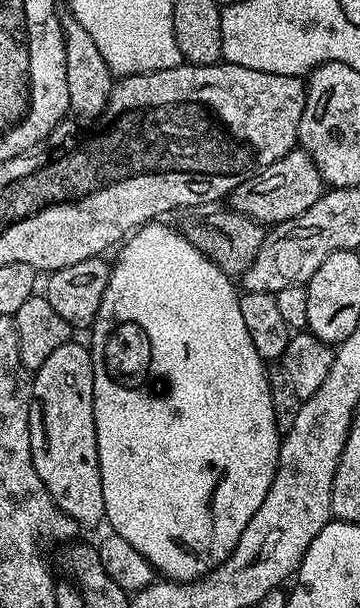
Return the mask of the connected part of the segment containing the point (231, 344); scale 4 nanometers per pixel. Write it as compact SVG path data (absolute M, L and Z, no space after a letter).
M153 222L145 224L143 228L137 228L135 232L131 233L123 241L122 247L115 253L115 255L117 254L116 264L114 260L108 273L106 294L102 294L102 306L98 306L96 321L90 329L90 335L92 335L90 351L92 353L92 365L94 366L94 426L96 427L96 441L98 442L98 466L102 474L102 498L106 502L104 519L107 527L112 527L109 529L115 535L126 538L126 542L130 542L130 546L134 546L134 550L138 550L138 554L142 554L142 558L146 558L146 562L150 562L152 569L159 573L163 579L183 582L186 580L197 580L198 577L205 576L207 572L217 568L232 553L234 546L238 546L238 538L242 538L242 530L246 530L246 526L250 526L250 518L254 518L254 513L257 512L258 506L262 506L262 502L266 498L266 490L270 490L270 482L274 482L274 474L278 466L278 458L280 457L282 436L281 433L276 431L276 423L274 422L274 406L270 398L266 361L258 354L258 350L254 350L254 342L250 342L250 330L246 330L246 322L242 319L242 306L240 305L238 288L236 292L235 286L232 285L235 283L229 276L220 270L210 258L204 256L183 231L177 230L175 232L170 225L164 223L168 222Z

